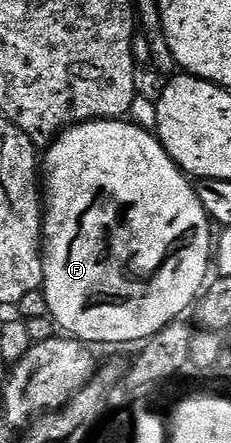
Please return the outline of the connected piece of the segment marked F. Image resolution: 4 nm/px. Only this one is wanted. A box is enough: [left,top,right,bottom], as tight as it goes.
[42,119,214,346]

